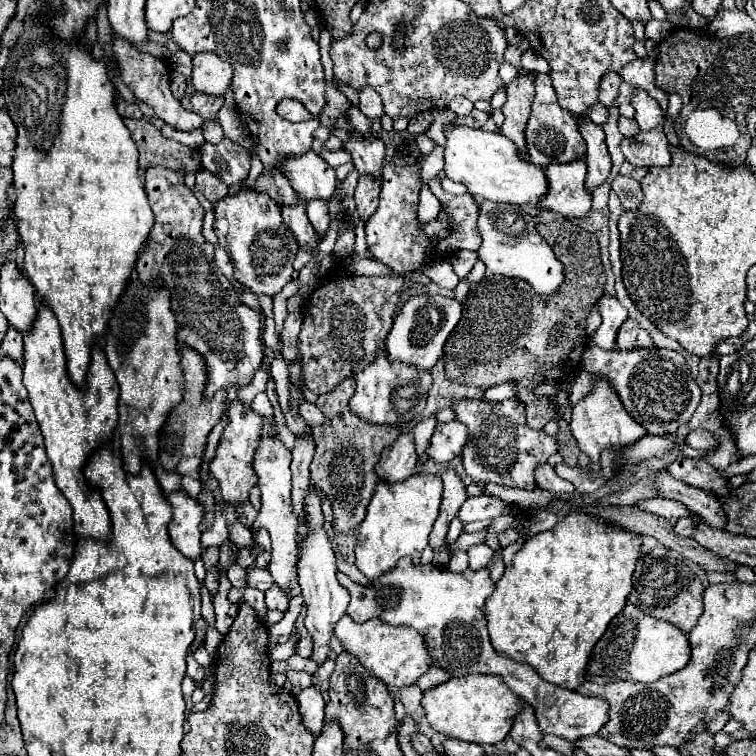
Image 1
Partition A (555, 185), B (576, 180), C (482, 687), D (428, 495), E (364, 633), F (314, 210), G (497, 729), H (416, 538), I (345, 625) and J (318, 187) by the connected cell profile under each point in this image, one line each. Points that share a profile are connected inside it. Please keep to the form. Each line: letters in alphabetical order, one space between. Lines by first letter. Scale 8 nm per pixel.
A B
C G
D H
E I
F
J

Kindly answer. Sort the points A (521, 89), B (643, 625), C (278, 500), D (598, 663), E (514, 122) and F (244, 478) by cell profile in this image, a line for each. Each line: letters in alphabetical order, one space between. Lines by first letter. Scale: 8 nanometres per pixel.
A E
B D
C
F

